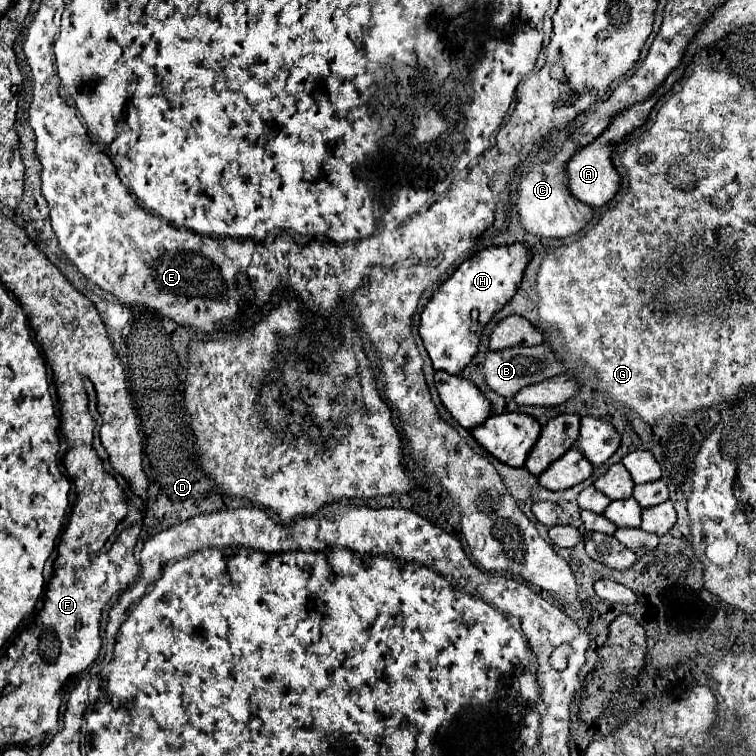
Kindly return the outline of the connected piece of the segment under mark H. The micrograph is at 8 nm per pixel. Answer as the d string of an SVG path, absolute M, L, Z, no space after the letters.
M521 243L507 247L485 247L465 259L431 295L431 301L421 313L419 335L437 371L459 373L473 359L485 323L515 295L529 259L531 255Z

